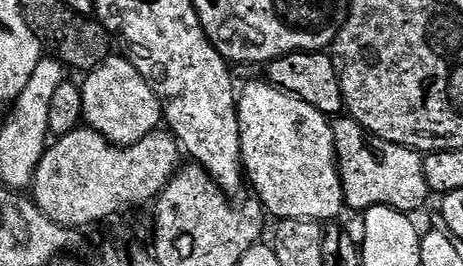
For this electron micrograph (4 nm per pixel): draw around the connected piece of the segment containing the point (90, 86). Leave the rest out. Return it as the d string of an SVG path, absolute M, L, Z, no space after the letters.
M105 58L83 78L86 79L81 79L80 85L84 100L82 117L85 125L100 132L100 136L104 136L113 145L131 146L144 140L144 136L155 133L163 125L162 105L156 92L152 92L148 80L144 80L140 72L136 72L129 58Z

